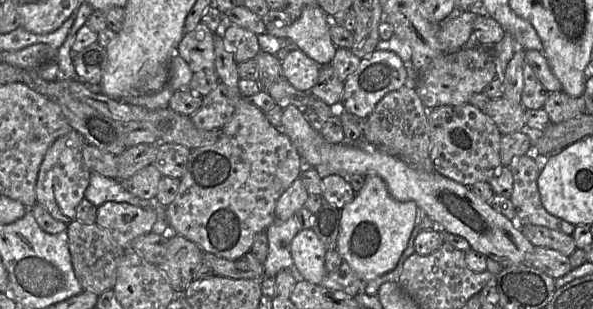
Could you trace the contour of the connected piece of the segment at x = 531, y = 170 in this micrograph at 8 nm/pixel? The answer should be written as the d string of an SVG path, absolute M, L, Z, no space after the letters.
M524 154L514 157L509 165L513 176L510 201L515 215L525 224L544 226L572 236L575 225L550 214L542 205L537 180L547 156L535 159Z

